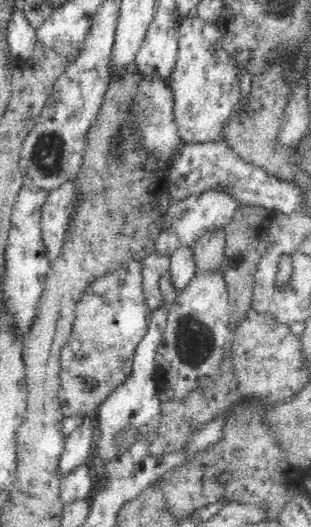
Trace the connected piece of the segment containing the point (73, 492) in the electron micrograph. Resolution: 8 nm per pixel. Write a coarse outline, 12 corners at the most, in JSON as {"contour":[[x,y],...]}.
{"contour":[[87,464],[61,478],[59,499],[91,498],[96,481]]}

